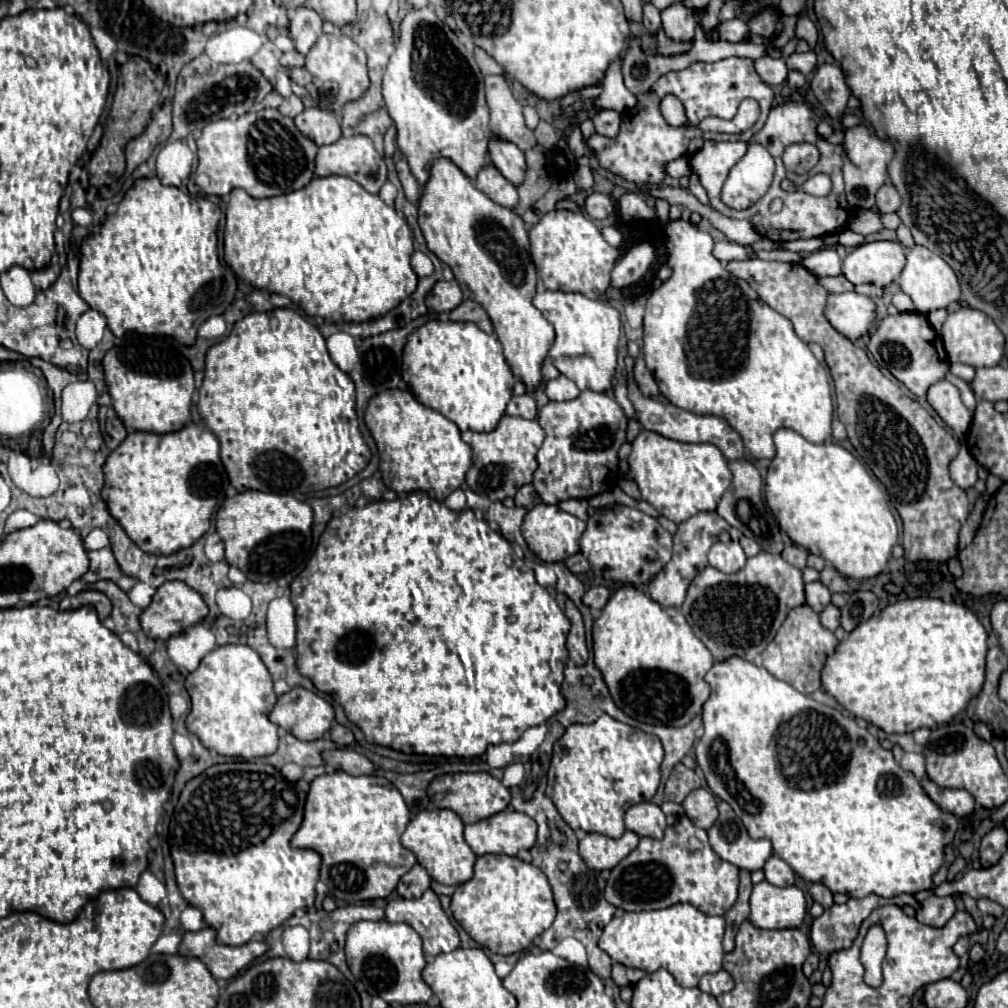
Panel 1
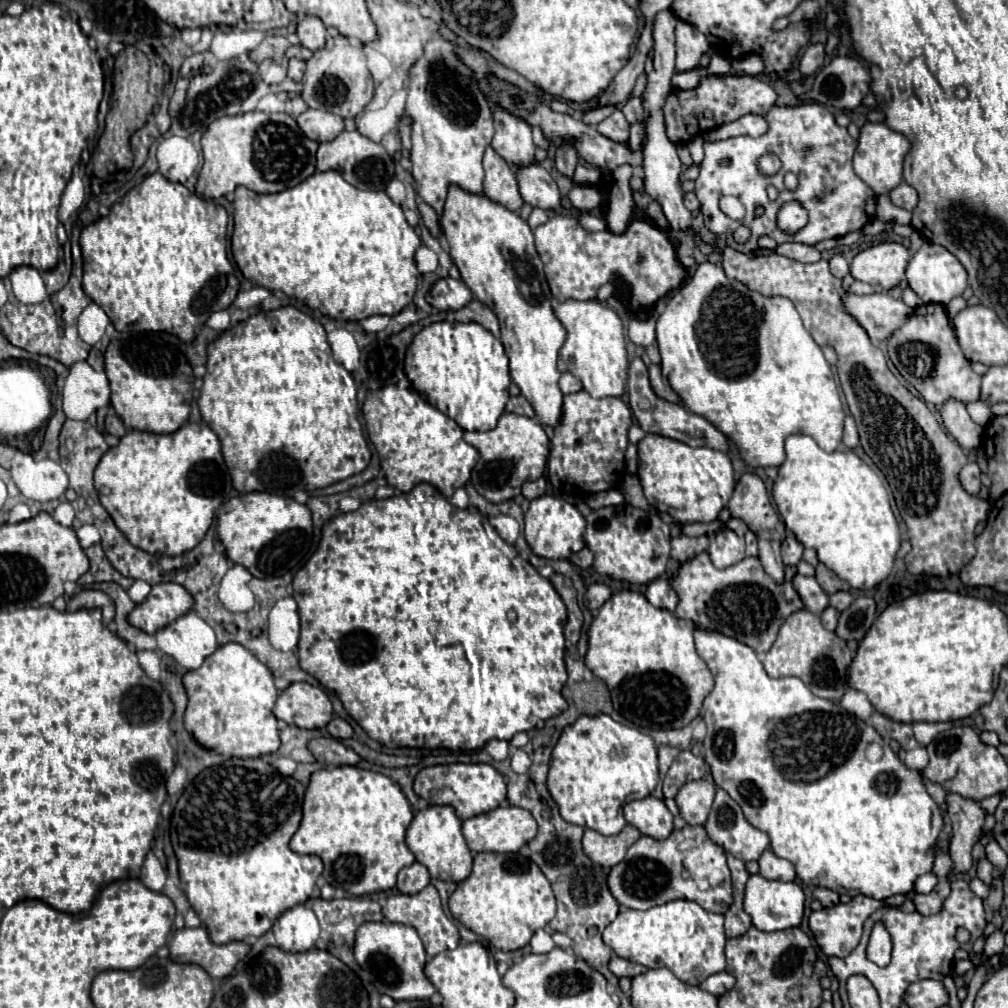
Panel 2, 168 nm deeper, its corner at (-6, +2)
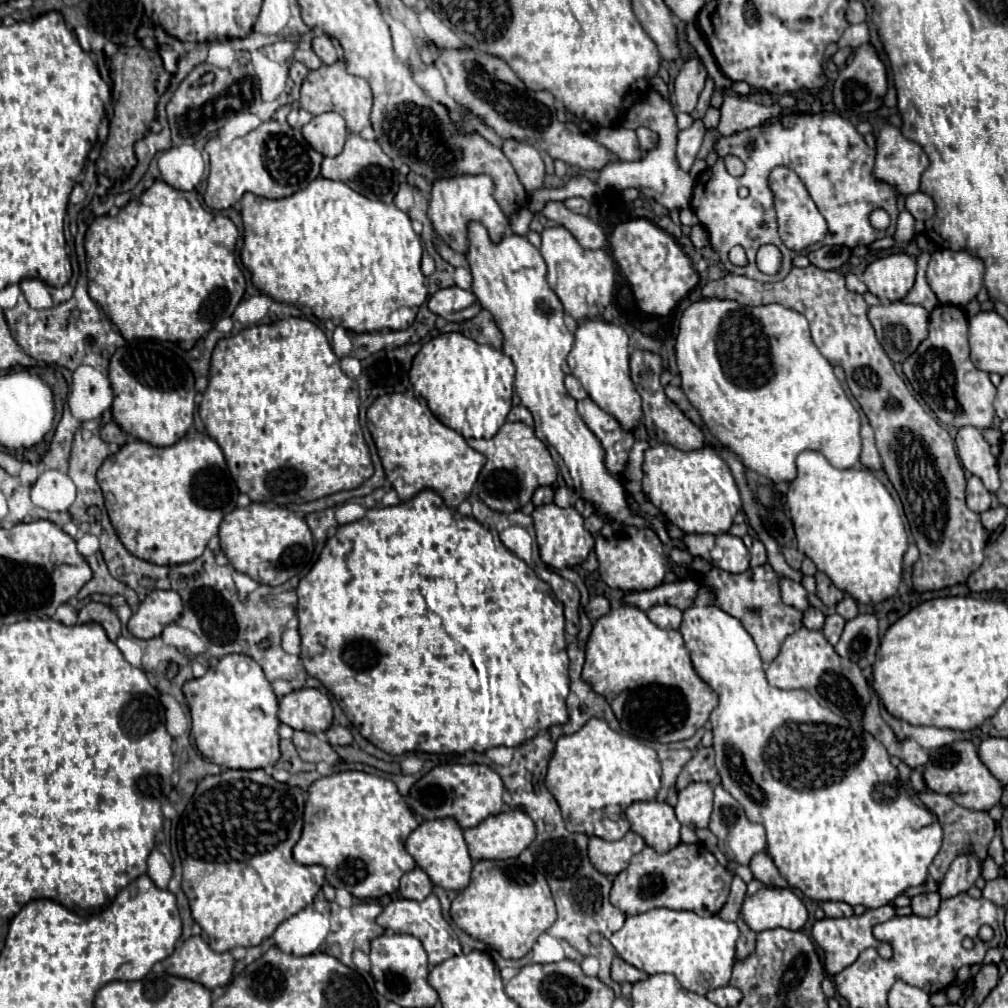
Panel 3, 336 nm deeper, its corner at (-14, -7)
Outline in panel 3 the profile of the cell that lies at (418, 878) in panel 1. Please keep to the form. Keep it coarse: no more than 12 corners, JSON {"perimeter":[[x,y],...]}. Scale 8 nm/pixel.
{"perimeter":[[420,867],[404,873],[400,893],[424,901],[432,881]]}

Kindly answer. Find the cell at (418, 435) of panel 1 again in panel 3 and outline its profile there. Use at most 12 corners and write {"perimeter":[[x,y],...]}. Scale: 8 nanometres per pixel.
{"perimeter":[[412,390],[366,419],[400,501],[468,499],[486,457]]}

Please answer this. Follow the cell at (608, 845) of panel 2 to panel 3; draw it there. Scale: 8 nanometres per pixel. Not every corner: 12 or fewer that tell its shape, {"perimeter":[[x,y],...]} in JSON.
{"perimeter":[[628,831],[618,841],[590,837],[588,855],[604,875],[624,871],[646,847]]}

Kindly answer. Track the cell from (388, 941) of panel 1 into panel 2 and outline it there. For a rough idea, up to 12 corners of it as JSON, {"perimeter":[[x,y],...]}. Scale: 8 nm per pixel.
{"perimeter":[[364,922],[354,956],[378,992],[426,1000],[426,950],[406,924]]}

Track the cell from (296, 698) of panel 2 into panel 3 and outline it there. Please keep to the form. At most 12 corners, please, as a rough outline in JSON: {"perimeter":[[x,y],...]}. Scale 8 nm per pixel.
{"perimeter":[[318,689],[280,699],[278,719],[316,735],[332,725],[332,703]]}

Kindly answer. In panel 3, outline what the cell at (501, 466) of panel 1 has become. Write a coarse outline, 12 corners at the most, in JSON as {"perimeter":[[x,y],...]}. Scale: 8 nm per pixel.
{"perimeter":[[524,423],[468,439],[488,459],[476,493],[518,511],[556,481],[556,461]]}

